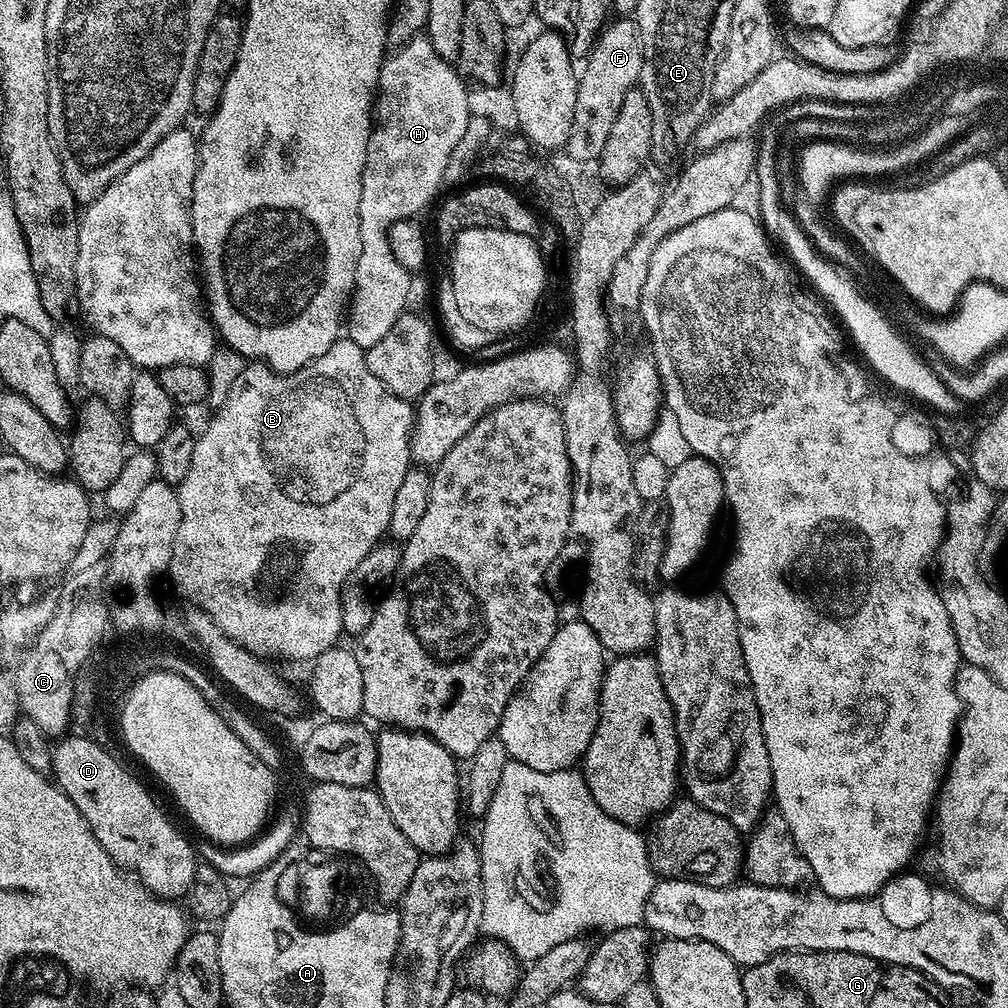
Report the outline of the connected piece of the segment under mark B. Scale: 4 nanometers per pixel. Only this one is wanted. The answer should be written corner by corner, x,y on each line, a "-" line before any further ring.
340,338
337,339
335,344
330,346
330,350
326,350
326,354
322,354
322,358
311,360
305,368
299,368
296,372
281,374
273,372
267,364
259,362
245,363
242,374
238,374
238,378
234,378
234,386
230,386
230,394
226,398
226,402
211,413
212,421
205,426
204,433
201,431
197,435
196,445
194,446
194,458
190,462
190,471
186,474
184,481
178,485
182,518
178,522
178,534
174,538
172,563
168,565
166,572
167,575
172,575
172,580
176,583
177,590
189,600
187,602
189,605
202,609
219,626
221,632
228,635
231,640
237,640
249,652
263,654
268,658
271,658
270,656
281,656
284,660
305,660
305,662
311,662
316,657
321,656
326,650
337,647
339,640
336,639
342,636
340,590
344,587
345,580
351,576
358,566
358,562
362,562
362,558
366,558
366,554
370,554
370,550
381,543
388,532
390,510
394,510
394,498
398,495
398,486
402,486
402,478
406,478
406,474
410,471
410,465
413,463
413,458
410,454
410,442
412,441
414,408
409,401
398,398
390,390
386,390
386,386
382,386
382,382
378,382
378,378
374,378
374,374
370,374
370,370
364,361
364,353
365,349
359,348
352,340

